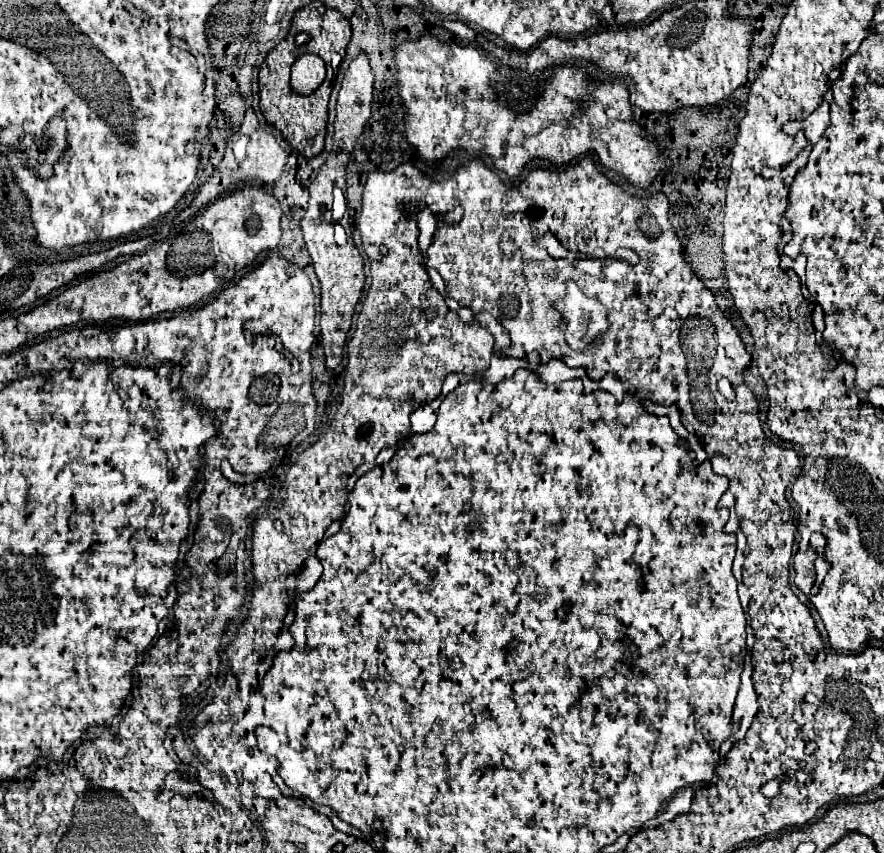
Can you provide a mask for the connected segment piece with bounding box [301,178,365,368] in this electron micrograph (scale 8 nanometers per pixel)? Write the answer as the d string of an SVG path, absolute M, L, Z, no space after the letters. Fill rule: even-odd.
M317 178L309 188L309 208L301 220L303 236L307 242L307 250L313 260L313 268L321 282L321 342L325 348L325 362L329 368L335 368L343 360L343 346L347 340L345 332L345 316L355 314L355 306L361 298L365 286L365 272L363 272L363 258L355 248L352 237L348 236L347 246L337 246L333 240L333 226L335 220L331 216L331 200L333 200L333 186L317 186Z

